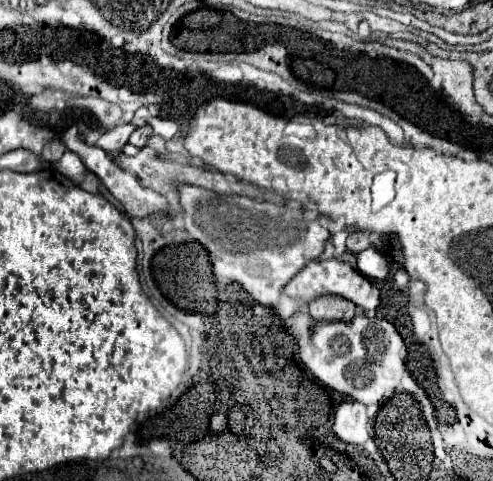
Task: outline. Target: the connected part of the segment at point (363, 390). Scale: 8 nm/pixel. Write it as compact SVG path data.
M296 311L288 323L288 333L298 343L298 357L306 369L328 389L338 391L368 406L384 405L396 393L416 393L418 385L412 379L406 357L408 349L398 329L378 317L356 315L352 321L314 321L310 313Z

